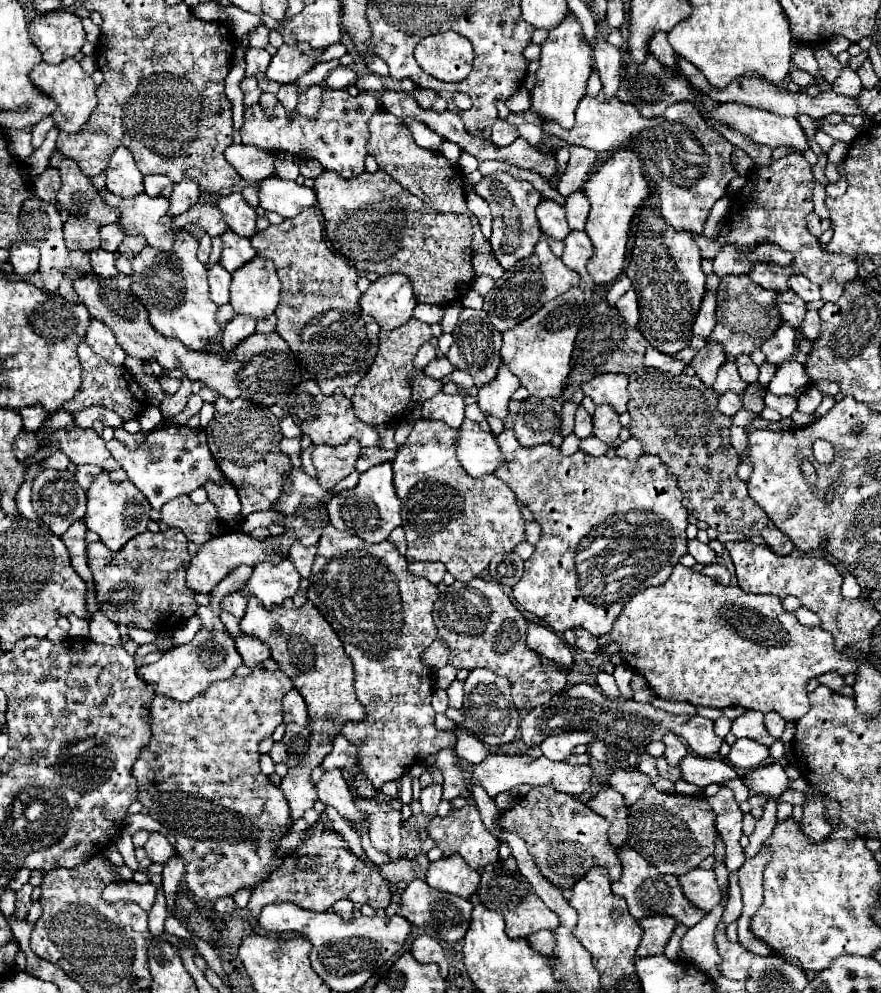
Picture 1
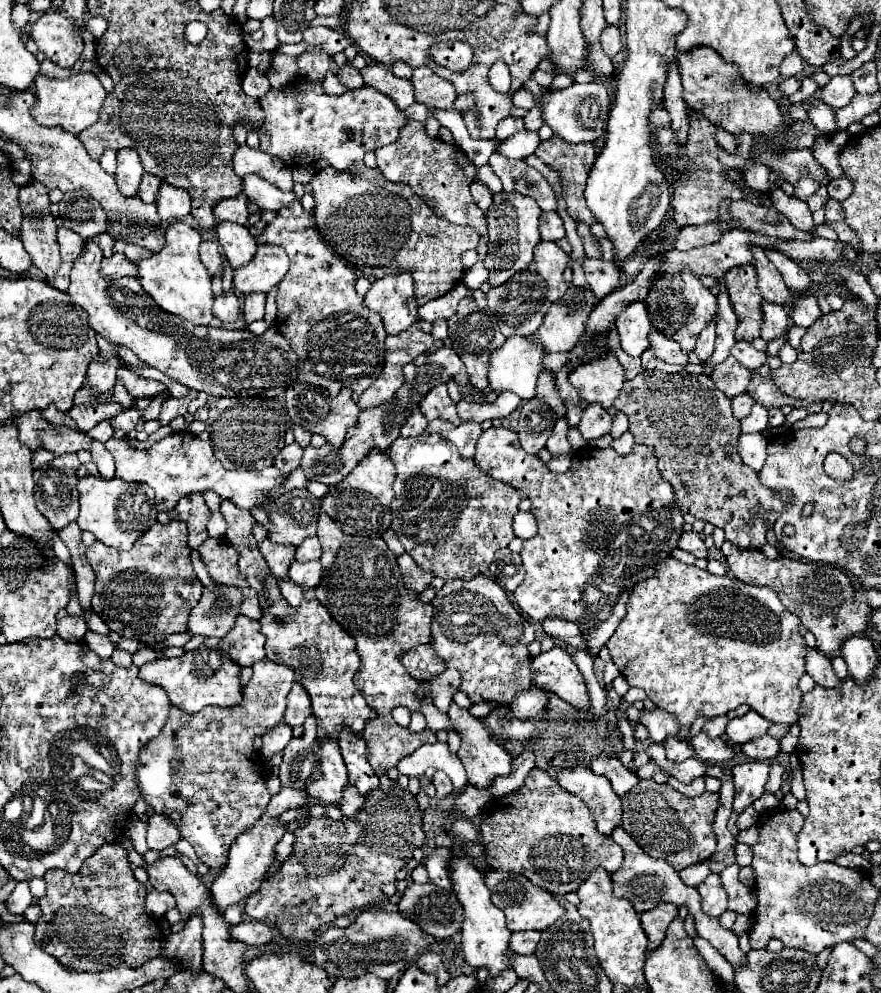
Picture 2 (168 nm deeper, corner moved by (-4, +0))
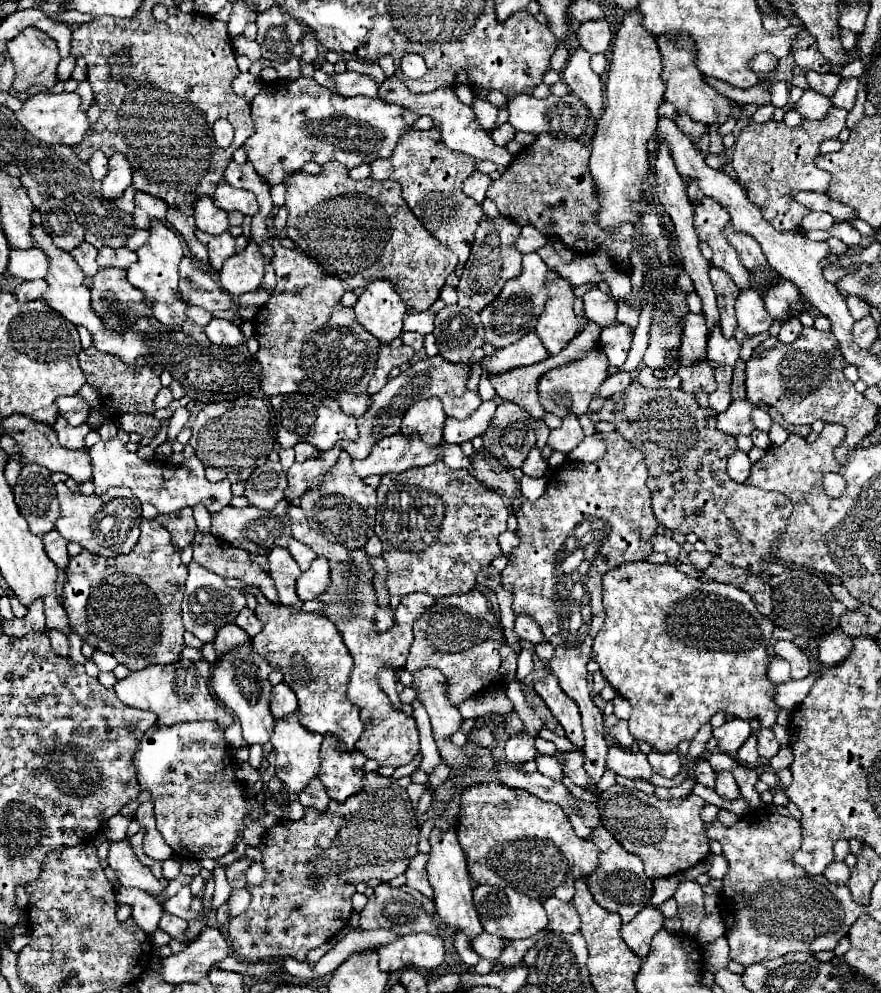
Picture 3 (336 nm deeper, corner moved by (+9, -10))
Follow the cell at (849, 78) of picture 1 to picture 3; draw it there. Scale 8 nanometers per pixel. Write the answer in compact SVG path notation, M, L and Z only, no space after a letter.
M808 89L794 107L804 115L804 119L824 119L832 107L832 97Z

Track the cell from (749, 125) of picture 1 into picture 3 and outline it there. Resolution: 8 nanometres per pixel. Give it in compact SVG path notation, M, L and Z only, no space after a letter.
M658 39L658 47L662 53L662 81L666 85L664 91L664 101L672 103L678 113L690 115L696 123L704 123L706 127L710 125L722 125L728 121L732 115L732 101L724 95L720 95L714 87L710 87L696 67L696 45L688 39Z

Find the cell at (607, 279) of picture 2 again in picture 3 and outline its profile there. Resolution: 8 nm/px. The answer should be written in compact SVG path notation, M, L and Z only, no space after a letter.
M592 287L584 293L584 315L600 325L610 327L610 323L616 323L616 303L612 297L602 293L598 287Z

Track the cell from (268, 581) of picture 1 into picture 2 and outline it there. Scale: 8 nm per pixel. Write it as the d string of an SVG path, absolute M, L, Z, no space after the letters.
M293 561L289 569L289 579L301 585L303 589L315 589L321 583L321 573L323 573L321 561L307 561L307 563Z

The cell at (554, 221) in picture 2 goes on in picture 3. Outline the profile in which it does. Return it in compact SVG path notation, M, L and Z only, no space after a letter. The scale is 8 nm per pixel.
M524 225L522 227L522 233L518 237L518 243L516 247L522 251L522 253L534 253L538 251L540 247L544 247L548 243L548 237L544 233L540 233L536 227L532 225Z

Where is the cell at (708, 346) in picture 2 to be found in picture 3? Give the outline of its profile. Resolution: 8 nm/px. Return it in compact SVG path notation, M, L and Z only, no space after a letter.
M700 359L692 365L680 365L678 375L682 377L682 389L688 393L696 393L696 391L712 393L716 389L714 371L708 359Z

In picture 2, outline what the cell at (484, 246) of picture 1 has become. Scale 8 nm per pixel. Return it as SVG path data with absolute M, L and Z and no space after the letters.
M411 121L401 129L399 141L379 147L375 151L377 165L381 173L389 181L401 181L413 187L413 191L443 219L457 223L457 225L469 225L475 227L479 233L479 259L485 259L487 253L487 219L485 213L477 207L469 193L469 185L475 181L477 167L469 161L469 157L455 145L441 141L439 137L429 137L425 131L425 123Z

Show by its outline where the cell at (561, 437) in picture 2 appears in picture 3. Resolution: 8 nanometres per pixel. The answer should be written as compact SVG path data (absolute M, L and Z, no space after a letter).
M532 447L532 451L528 453L526 461L522 463L522 471L524 475L530 475L530 477L544 477L548 469L548 459L542 457L542 451L538 447Z

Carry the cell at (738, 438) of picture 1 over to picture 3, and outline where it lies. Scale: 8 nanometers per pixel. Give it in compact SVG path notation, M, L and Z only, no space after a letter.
M734 451L728 457L728 475L738 483L744 483L748 479L750 467L752 467L752 463L744 451Z

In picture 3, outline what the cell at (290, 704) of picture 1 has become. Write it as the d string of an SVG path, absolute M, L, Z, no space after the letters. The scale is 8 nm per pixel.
M280 683L280 685L272 687L270 711L272 711L274 719L286 719L288 715L294 715L298 711L298 699L286 683Z

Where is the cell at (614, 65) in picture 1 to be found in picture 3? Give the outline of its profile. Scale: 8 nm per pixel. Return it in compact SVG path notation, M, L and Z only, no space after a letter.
M606 19L602 21L588 21L582 23L578 29L578 39L580 45L590 51L590 53L604 53L610 47L612 41L612 31Z

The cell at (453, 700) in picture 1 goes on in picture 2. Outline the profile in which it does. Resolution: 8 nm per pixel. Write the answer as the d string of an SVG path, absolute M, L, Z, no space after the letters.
M454 701L451 702L449 708L449 719L453 721L457 733L461 735L461 747L459 747L457 755L459 755L459 759L461 759L461 763L463 763L465 771L467 771L469 783L475 785L475 787L479 787L479 789L485 789L485 787L489 787L489 785L493 783L495 777L499 777L499 775L509 775L509 773L511 773L511 763L513 763L513 759L511 759L509 753L495 741L495 737L493 737L493 735L489 733L489 729L487 729L487 725L485 725L481 719L473 717L467 709L459 707Z

